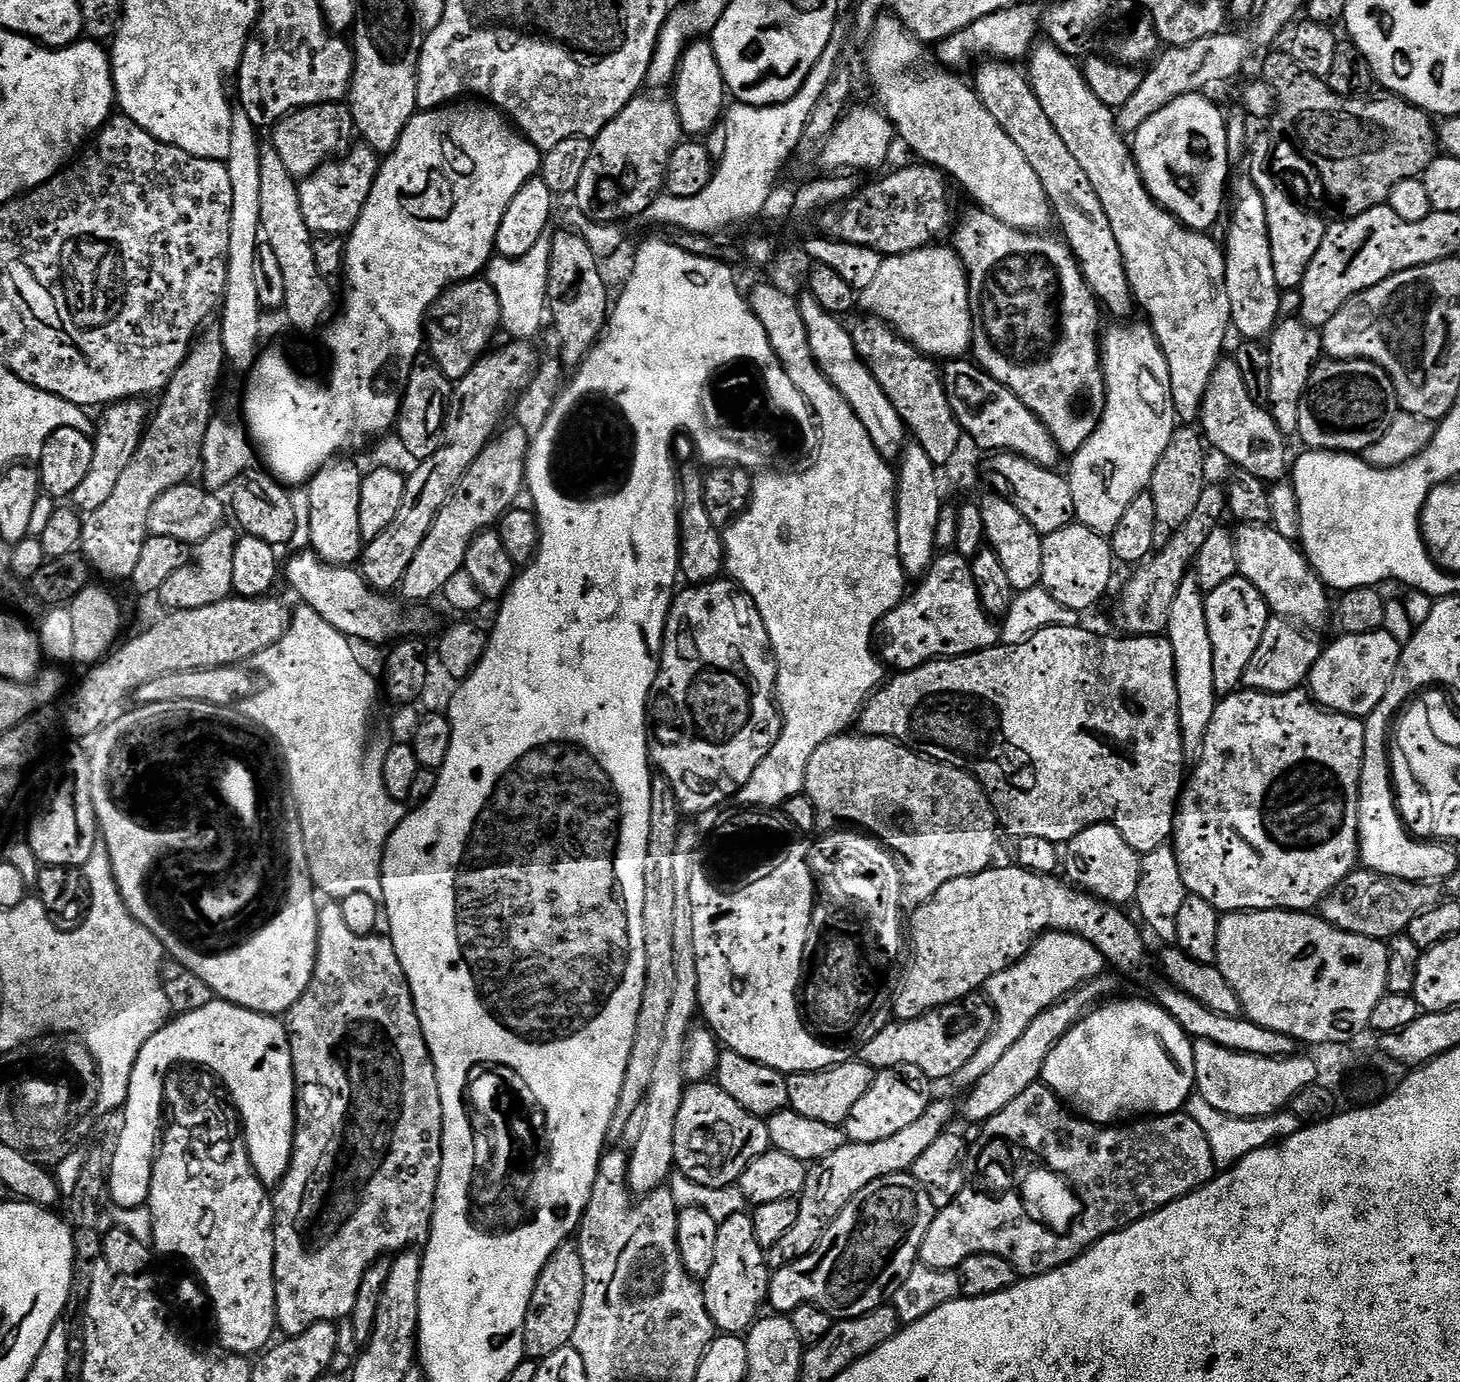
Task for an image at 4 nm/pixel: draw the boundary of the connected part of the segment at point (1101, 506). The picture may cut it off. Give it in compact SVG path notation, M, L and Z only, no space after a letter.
M1141 322L1141 324L1129 323L1127 326L1116 326L1120 328L1112 328L1103 333L1102 336L1102 371L1104 374L1104 413L1100 419L1100 425L1094 430L1094 434L1090 434L1090 438L1082 445L1078 451L1071 457L1072 469L1066 472L1066 479L1070 486L1070 494L1074 494L1074 510L1076 511L1076 520L1082 526L1086 526L1090 530L1094 530L1099 536L1107 536L1111 538L1118 529L1118 524L1126 514L1127 507L1139 495L1149 491L1152 475L1154 474L1154 466L1158 466L1158 462L1162 458L1162 454L1166 454L1166 446L1170 446L1170 438L1176 432L1178 427L1178 417L1176 407L1174 406L1174 398L1172 397L1172 387L1170 386L1170 370L1166 366L1166 358L1162 354L1160 345L1156 342L1156 335L1152 332L1151 324Z

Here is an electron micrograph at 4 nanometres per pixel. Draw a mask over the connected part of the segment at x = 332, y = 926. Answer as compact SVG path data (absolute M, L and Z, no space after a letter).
M324 902L319 905L319 909L316 969L306 994L302 994L302 998L298 998L298 1002L294 1002L292 1009L286 1013L296 1079L296 1137L292 1143L290 1166L274 1188L276 1322L285 1337L302 1334L318 1322L347 1321L354 1310L354 1298L358 1298L358 1286L362 1286L362 1278L368 1267L389 1254L399 1254L427 1241L428 1235L432 1233L432 1215L436 1209L436 1191L444 1153L444 1115L442 1098L438 1094L438 1074L422 1034L422 1026L418 1022L408 979L402 970L402 962L398 962L398 954L391 939L384 934L354 934L354 930L350 930L350 925L345 921L339 903Z

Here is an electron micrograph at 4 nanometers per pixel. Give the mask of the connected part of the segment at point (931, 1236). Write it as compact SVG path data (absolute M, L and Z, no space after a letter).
M1038 1082L1030 1086L1030 1090L1018 1094L1018 1098L1014 1098L1014 1102L1006 1106L1006 1110L994 1114L994 1118L985 1121L984 1126L1003 1136L1012 1136L1012 1140L1020 1140L1020 1144L1028 1144L1028 1148L1036 1149L1036 1152L1044 1152L1044 1156L1048 1156L1048 1164L1052 1164L1048 1168L1058 1170L1056 1180L1060 1180L1064 1186L1076 1184L1076 1190L1082 1200L1074 1200L1072 1206L1068 1206L1068 1212L1054 1216L1060 1222L1060 1232L1064 1234L1068 1230L1066 1236L1072 1238L1064 1238L1064 1242L1060 1242L1060 1238L1056 1238L1056 1242L1050 1240L1050 1234L1038 1226L1042 1222L1040 1217L1031 1217L1028 1214L1023 1197L1015 1192L1024 1184L1024 1177L1018 1172L1010 1180L1009 1192L993 1195L989 1208L960 1208L959 1203L954 1203L948 1208L939 1209L932 1219L926 1238L922 1238L919 1263L938 1271L956 1270L962 1262L966 1262L966 1258L974 1254L998 1254L1006 1258L1006 1262L1013 1264L1021 1277L1041 1276L1062 1267L1063 1264L1077 1260L1080 1255L1074 1252L1074 1248L1088 1251L1103 1236L1109 1236L1111 1232L1121 1232L1134 1222L1160 1212L1167 1204L1189 1196L1197 1188L1203 1188L1217 1175L1214 1154L1210 1154L1210 1142L1206 1142L1206 1134L1202 1134L1198 1122L1194 1122L1194 1118L1190 1118L1187 1111L1171 1112L1168 1116L1153 1115L1151 1118L1137 1120L1140 1120L1137 1124L1125 1123L1123 1126L1093 1124L1092 1121L1083 1119L1069 1110L1065 1101L1054 1095L1047 1084Z

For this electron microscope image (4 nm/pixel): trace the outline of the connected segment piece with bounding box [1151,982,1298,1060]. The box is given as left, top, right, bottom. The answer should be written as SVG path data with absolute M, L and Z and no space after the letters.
M1167 982L1159 983L1152 988L1153 994L1151 993L1151 995L1154 997L1155 1003L1159 1004L1161 1008L1165 1008L1170 1014L1170 1018L1174 1018L1174 1022L1178 1022L1178 1026L1182 1026L1182 1030L1193 1041L1214 1042L1214 1046L1222 1046L1226 1050L1234 1050L1238 1054L1254 1054L1275 1060L1297 1055L1297 1041L1291 1040L1286 1034L1278 1034L1278 1030L1266 1030L1266 1026L1258 1026L1253 1020L1249 1020L1243 1015L1226 1018L1222 1014L1214 1014L1214 1010L1202 1006L1202 1002L1190 998L1190 994L1178 990Z

